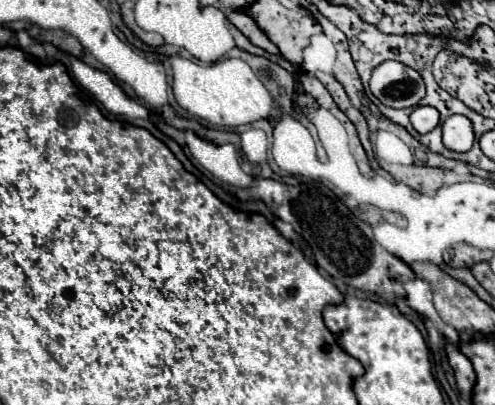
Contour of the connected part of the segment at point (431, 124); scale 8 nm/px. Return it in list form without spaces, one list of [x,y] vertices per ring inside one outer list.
[[[415,107],[411,113],[411,125],[417,133],[429,133],[437,127],[439,123],[439,111],[433,107]]]

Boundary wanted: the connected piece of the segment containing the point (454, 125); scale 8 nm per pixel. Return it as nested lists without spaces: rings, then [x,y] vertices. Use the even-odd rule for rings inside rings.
[[[451,115],[445,123],[443,123],[443,145],[451,151],[457,153],[465,153],[471,149],[475,141],[473,135],[473,127],[471,121],[463,115]]]

